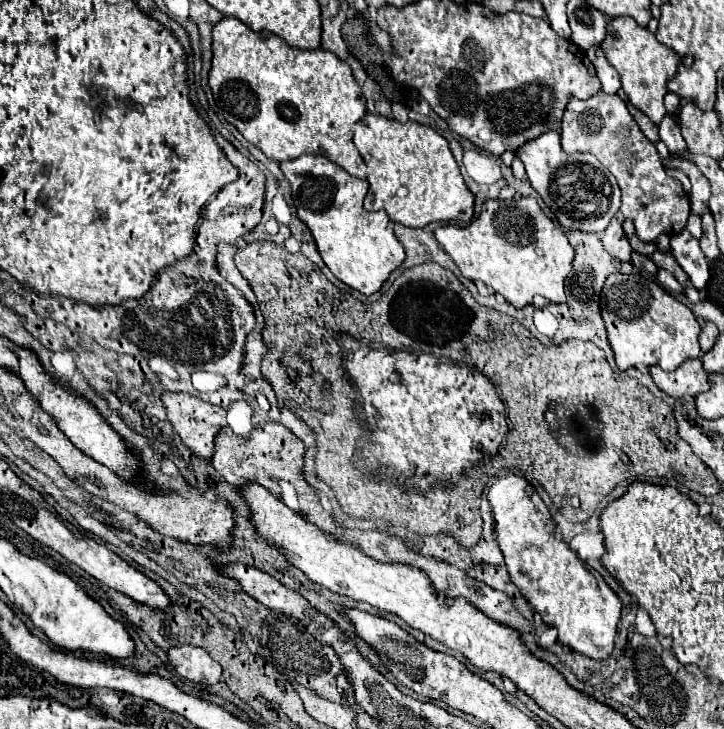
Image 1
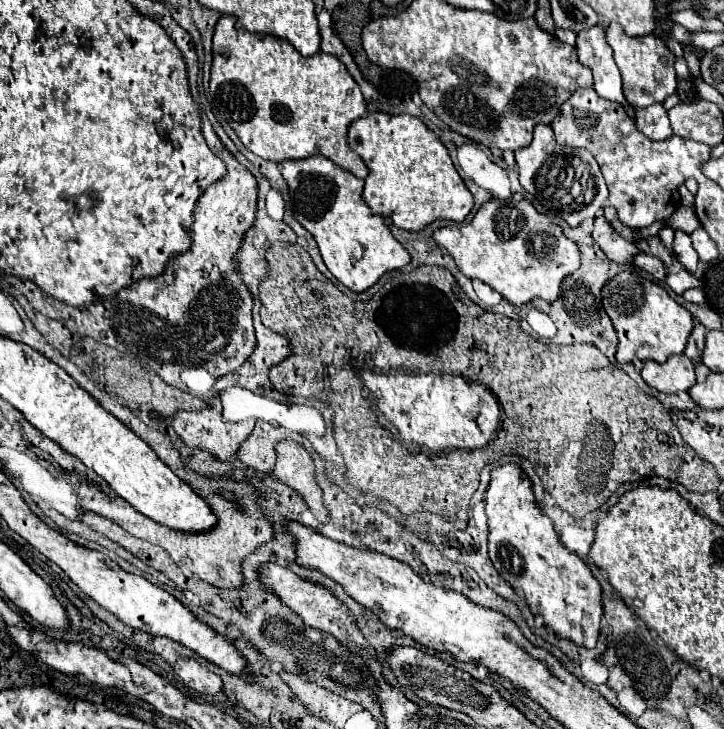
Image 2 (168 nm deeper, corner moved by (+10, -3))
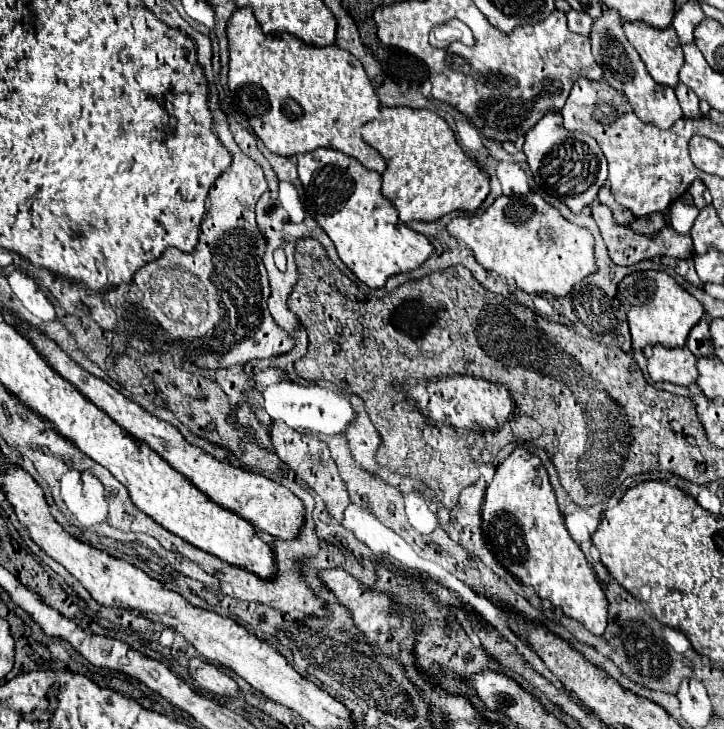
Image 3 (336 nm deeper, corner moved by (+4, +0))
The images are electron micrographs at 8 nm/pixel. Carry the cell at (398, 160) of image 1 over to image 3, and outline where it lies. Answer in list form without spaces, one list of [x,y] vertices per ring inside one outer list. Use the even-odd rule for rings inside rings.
[[[380,108],[380,118],[362,126],[362,138],[366,144],[376,148],[386,160],[386,170],[382,174],[382,194],[394,204],[404,224],[414,222],[414,220],[432,222],[456,210],[474,214],[476,208],[486,200],[490,192],[488,176],[476,166],[476,162],[472,162],[462,152],[462,148],[456,144],[456,138],[450,126],[430,110]]]

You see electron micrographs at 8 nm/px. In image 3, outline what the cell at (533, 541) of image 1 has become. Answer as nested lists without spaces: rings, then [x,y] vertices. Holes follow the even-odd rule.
[[[518,446],[498,468],[494,474],[494,480],[486,488],[486,498],[484,498],[484,508],[482,508],[482,518],[484,518],[484,534],[488,548],[492,554],[506,566],[506,570],[524,586],[532,586],[534,592],[542,598],[548,600],[554,608],[560,608],[564,616],[570,616],[572,620],[578,620],[584,624],[592,634],[602,636],[606,630],[606,616],[608,616],[608,600],[604,596],[604,590],[600,582],[596,580],[594,570],[584,558],[584,552],[580,546],[570,538],[564,518],[558,510],[554,490],[548,482],[548,474],[544,466],[540,464],[540,458],[530,454],[526,448]]]

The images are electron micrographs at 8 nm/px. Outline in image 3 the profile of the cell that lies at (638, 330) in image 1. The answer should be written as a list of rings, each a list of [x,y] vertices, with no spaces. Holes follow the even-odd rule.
[[[646,270],[624,276],[618,284],[616,296],[628,316],[634,350],[644,350],[646,346],[656,344],[662,344],[664,348],[684,346],[688,332],[704,316],[702,304],[692,294],[688,294],[670,274],[660,270]]]

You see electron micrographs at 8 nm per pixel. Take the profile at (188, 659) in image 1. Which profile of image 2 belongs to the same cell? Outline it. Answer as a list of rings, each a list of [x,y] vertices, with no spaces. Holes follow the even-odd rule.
[[[178,659],[174,671],[184,679],[190,689],[202,695],[216,695],[222,689],[222,679],[194,659]]]

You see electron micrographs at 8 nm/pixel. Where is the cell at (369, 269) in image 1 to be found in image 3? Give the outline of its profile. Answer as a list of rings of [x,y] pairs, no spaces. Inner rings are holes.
[[[316,148],[314,152],[298,154],[298,178],[304,186],[304,208],[308,214],[320,224],[320,228],[330,236],[334,242],[340,260],[346,264],[346,268],[362,280],[368,288],[380,288],[384,286],[388,276],[408,272],[418,268],[434,250],[430,240],[426,240],[422,234],[408,228],[404,222],[398,220],[396,208],[382,196],[380,192],[380,174],[374,170],[364,168],[358,160],[332,150],[332,148]]]

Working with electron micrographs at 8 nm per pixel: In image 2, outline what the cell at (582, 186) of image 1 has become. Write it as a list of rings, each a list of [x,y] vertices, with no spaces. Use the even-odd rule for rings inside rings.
[[[536,125],[534,139],[528,147],[516,151],[520,185],[548,211],[562,217],[570,227],[578,227],[584,219],[594,217],[608,199],[608,189],[594,155],[586,149],[562,147],[554,139],[550,125]]]

